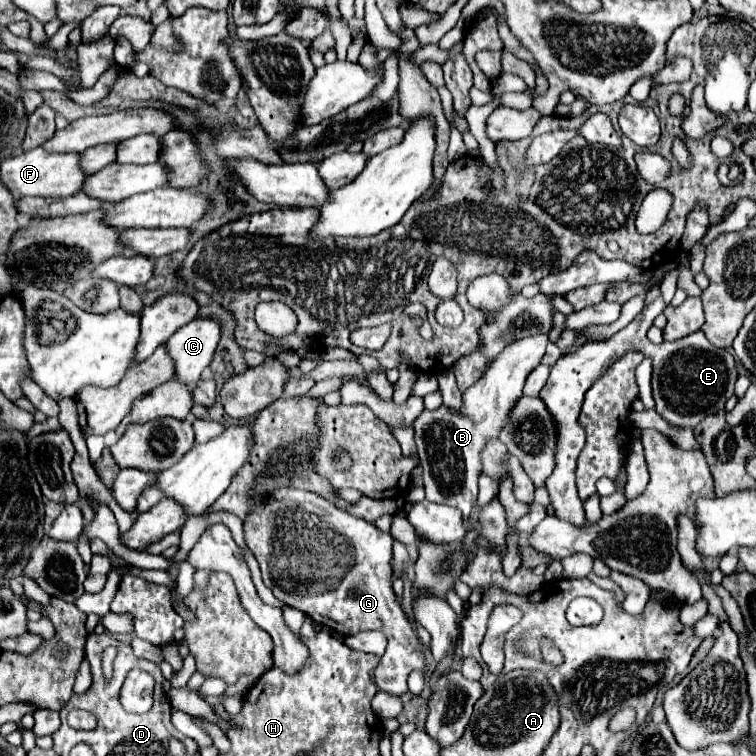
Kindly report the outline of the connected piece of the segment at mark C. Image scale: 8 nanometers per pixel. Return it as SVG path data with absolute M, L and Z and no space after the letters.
M214 316L194 318L166 342L166 348L176 362L176 380L194 386L200 372L210 366L216 346L222 336L222 324Z

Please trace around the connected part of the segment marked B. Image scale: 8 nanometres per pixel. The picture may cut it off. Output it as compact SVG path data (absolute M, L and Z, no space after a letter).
M536 334L526 338L516 338L488 364L482 378L470 386L464 394L464 406L460 412L440 406L438 410L424 410L414 422L414 440L418 448L420 466L424 470L424 488L430 502L440 502L462 510L464 520L468 520L472 506L478 496L478 476L482 472L480 450L486 438L496 438L506 414L514 402L522 396L526 376L540 364L548 335Z

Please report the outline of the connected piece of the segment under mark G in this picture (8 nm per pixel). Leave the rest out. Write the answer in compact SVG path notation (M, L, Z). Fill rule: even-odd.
M282 488L250 510L250 520L244 522L244 538L260 564L264 584L286 606L302 610L316 624L320 620L322 626L328 626L342 636L350 636L360 630L380 630L388 638L388 648L376 666L376 686L394 696L406 694L406 678L412 670L424 668L424 652L416 630L400 608L390 584L392 536L388 532L380 532L374 524L336 508L336 504L326 502L316 494Z

